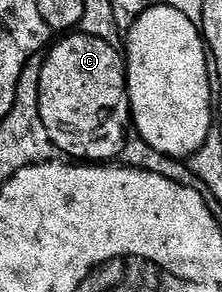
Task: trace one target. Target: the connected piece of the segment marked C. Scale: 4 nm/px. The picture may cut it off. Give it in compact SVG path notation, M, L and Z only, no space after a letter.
M81 31L66 35L59 43L56 41L50 47L52 50L44 64L41 64L45 86L53 86L53 100L45 100L41 104L46 124L33 129L33 160L29 160L31 165L55 162L67 157L87 162L113 162L124 152L129 132L131 136L133 119L126 59L103 37L95 34L90 36Z

